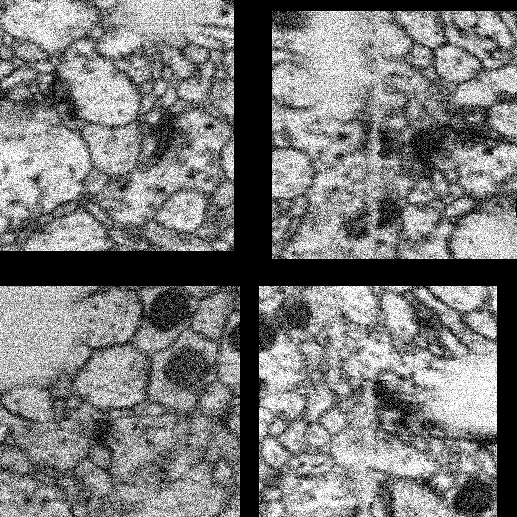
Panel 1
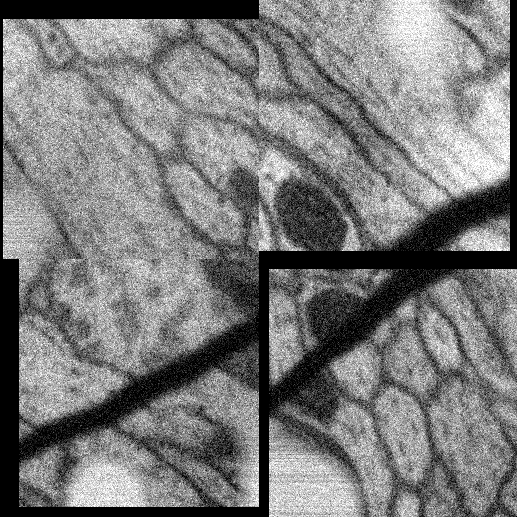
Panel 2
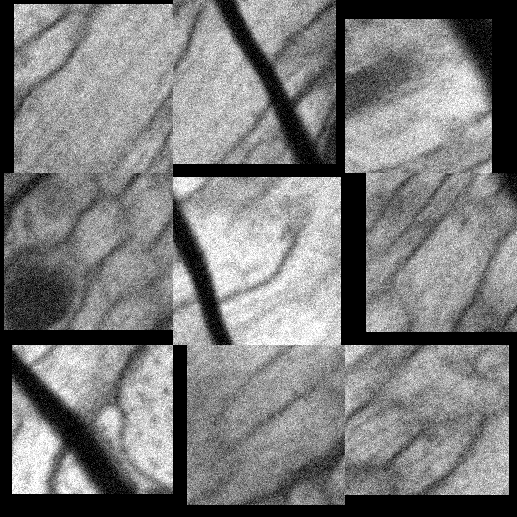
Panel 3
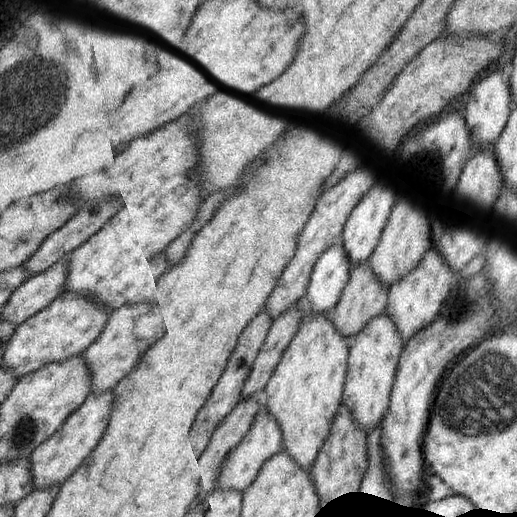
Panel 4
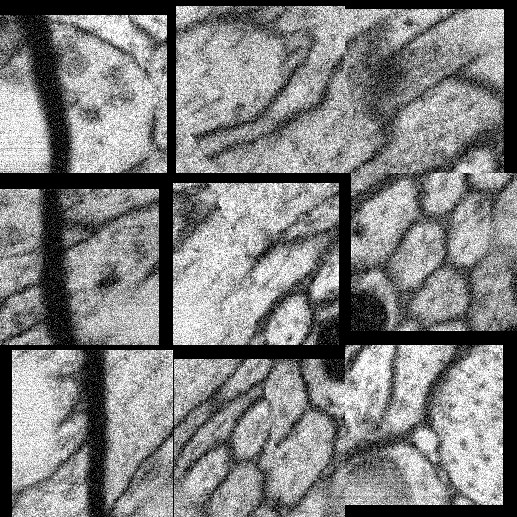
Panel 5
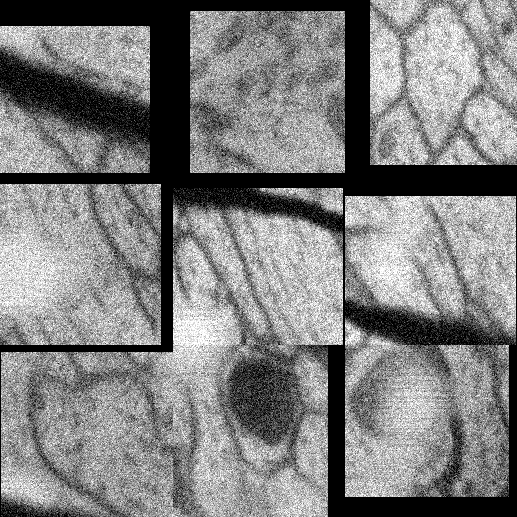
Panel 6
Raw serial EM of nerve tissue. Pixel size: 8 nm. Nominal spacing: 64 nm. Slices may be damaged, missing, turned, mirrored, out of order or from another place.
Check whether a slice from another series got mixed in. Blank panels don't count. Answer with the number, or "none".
1

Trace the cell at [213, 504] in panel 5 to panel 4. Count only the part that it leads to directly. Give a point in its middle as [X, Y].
[361, 300]

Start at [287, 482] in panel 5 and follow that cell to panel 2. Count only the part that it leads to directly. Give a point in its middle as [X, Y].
[356, 369]

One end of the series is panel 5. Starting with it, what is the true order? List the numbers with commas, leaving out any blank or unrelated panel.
5, 3, 6, 4, 2

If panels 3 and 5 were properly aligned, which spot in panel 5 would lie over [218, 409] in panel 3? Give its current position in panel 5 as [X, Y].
[347, 98]

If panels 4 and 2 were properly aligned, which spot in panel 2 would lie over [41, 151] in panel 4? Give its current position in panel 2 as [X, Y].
[215, 382]

